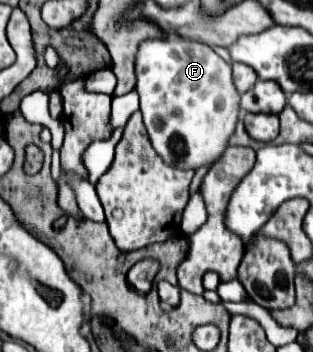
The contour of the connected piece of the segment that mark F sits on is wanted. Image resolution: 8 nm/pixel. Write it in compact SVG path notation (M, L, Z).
M169 35L167 39L149 39L139 45L137 53L137 91L141 97L143 123L147 127L153 149L163 161L177 169L193 169L213 165L227 149L229 137L239 121L239 91L231 79L231 65L223 61L209 45Z

